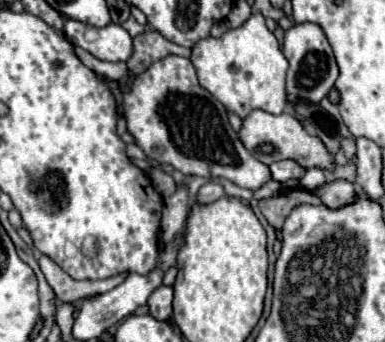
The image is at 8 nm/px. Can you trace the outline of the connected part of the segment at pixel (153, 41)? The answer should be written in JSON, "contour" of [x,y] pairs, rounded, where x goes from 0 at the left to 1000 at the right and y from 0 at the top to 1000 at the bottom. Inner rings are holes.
{"contour":[[[377,91],[371,102],[356,102],[345,114],[345,161],[330,178],[330,196],[345,219],[361,219],[361,213],[382,208],[403,178],[418,178],[434,161],[491,167],[496,143],[434,120],[408,91]]]}

